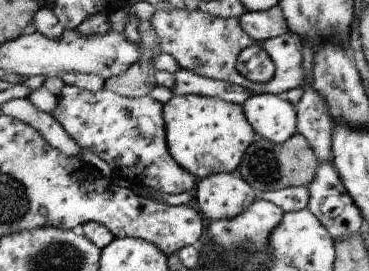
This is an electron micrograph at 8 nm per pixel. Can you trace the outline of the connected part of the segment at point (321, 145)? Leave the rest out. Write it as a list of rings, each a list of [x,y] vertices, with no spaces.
[[[303,86],[302,98],[295,101],[295,107],[297,109],[297,132],[305,135],[309,143],[313,146],[313,149],[317,151],[319,159],[322,159],[323,163],[332,162],[332,133],[334,126],[334,120],[328,112],[325,100],[314,90],[312,86]]]

